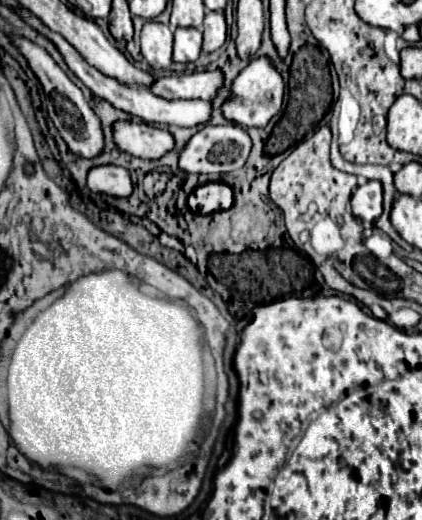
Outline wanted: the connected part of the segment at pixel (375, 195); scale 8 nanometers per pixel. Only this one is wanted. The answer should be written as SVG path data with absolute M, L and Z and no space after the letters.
M367 181L365 185L357 187L351 197L353 215L361 221L375 221L383 213L383 189L379 181Z

